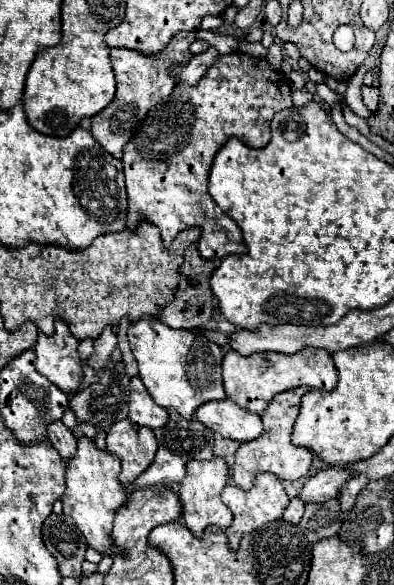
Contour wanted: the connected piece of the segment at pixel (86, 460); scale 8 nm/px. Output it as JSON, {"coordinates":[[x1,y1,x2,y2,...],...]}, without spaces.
{"coordinates":[[82,437,78,439,76,455,70,459,66,467,66,493,62,495,64,515,70,515,76,521,78,529,84,533,88,541,88,547,92,547,100,555,110,557,122,553,122,549,118,549,112,543,112,521,114,513,128,501,128,495,118,481,118,473,120,461,112,453,100,451,96,443,90,441,88,437]]}

